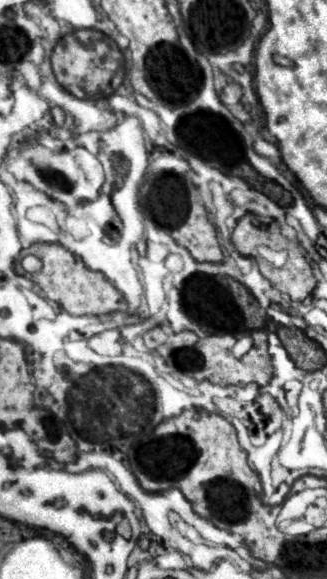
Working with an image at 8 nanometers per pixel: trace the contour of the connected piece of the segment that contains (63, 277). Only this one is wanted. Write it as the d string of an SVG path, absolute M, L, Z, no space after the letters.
M33 244L23 254L33 254L43 262L43 268L29 278L43 290L47 300L57 302L63 310L69 314L109 314L115 310L125 310L123 296L115 290L115 286L103 278L99 272L91 272L85 268L85 264L73 256L69 250L65 250L61 244Z

